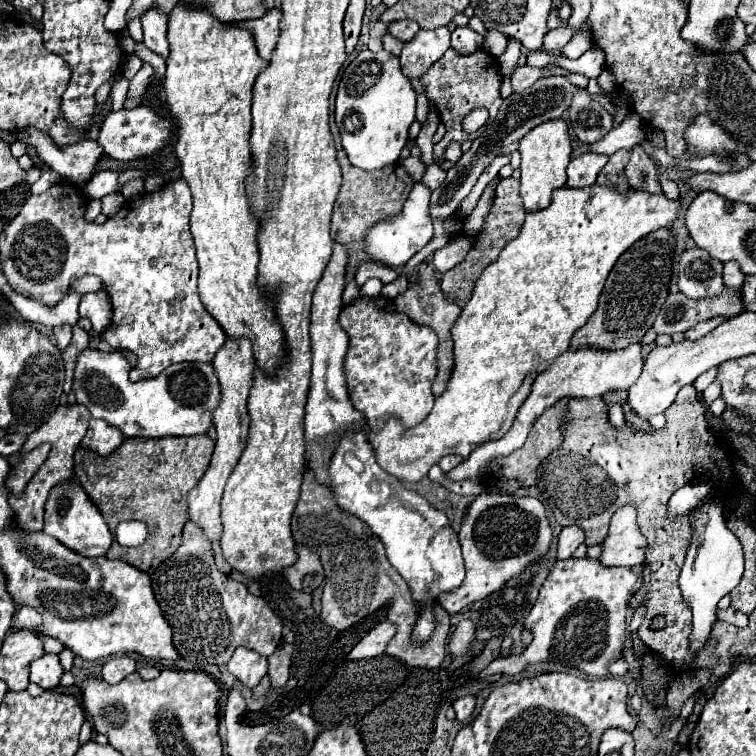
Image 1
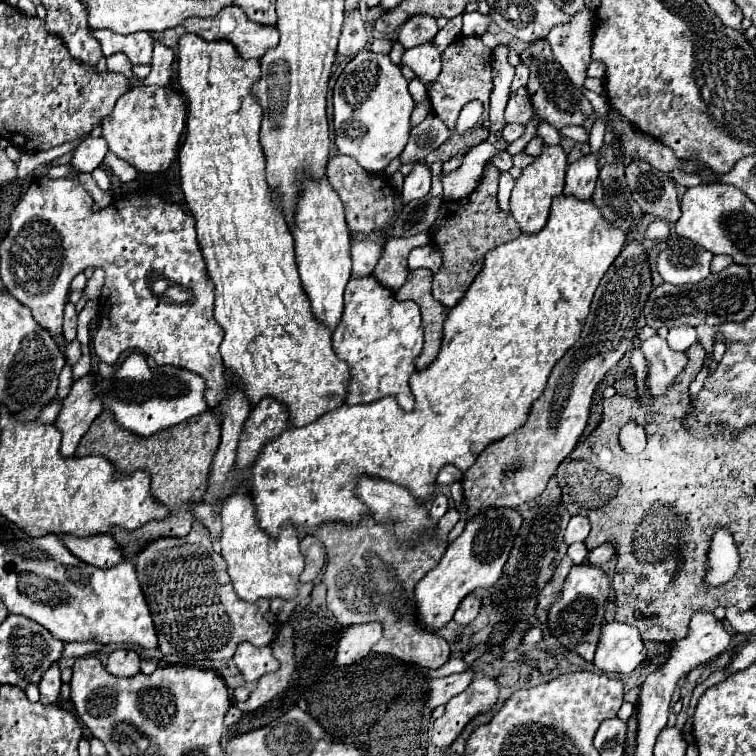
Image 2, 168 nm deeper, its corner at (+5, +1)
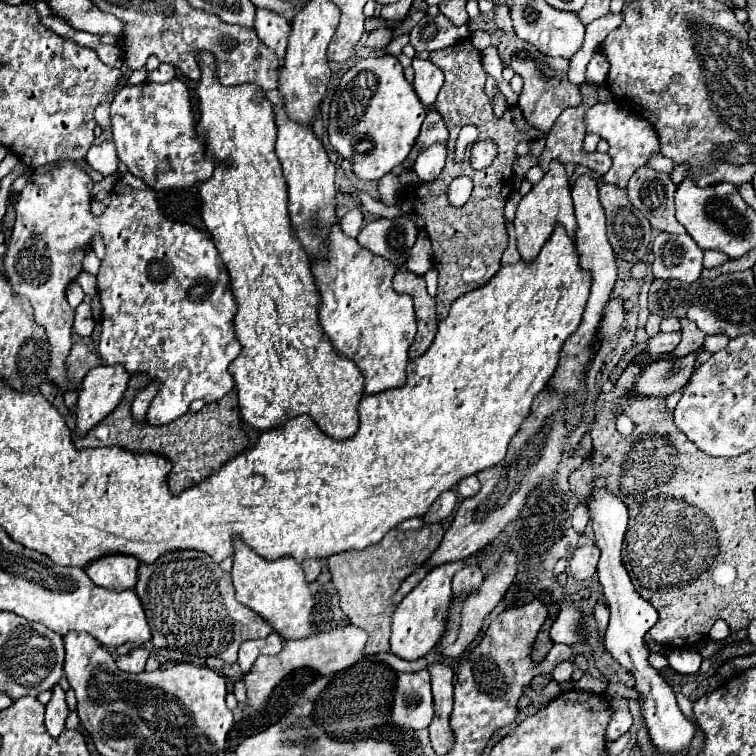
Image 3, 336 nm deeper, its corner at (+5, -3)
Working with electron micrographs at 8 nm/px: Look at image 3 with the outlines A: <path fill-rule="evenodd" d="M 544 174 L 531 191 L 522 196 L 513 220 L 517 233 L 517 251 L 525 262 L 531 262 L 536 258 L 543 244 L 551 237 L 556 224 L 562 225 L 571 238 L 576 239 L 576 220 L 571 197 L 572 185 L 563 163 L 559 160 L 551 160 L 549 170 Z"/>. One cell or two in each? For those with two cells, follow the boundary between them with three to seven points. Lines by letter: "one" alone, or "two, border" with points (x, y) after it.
A: one

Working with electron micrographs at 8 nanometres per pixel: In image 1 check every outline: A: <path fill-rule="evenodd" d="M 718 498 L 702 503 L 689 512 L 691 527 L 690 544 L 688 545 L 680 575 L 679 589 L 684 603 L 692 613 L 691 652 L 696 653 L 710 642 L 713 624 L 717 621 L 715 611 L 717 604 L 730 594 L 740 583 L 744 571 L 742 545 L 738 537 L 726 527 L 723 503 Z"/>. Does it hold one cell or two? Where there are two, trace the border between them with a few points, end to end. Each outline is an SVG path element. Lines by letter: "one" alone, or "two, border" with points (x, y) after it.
A: one

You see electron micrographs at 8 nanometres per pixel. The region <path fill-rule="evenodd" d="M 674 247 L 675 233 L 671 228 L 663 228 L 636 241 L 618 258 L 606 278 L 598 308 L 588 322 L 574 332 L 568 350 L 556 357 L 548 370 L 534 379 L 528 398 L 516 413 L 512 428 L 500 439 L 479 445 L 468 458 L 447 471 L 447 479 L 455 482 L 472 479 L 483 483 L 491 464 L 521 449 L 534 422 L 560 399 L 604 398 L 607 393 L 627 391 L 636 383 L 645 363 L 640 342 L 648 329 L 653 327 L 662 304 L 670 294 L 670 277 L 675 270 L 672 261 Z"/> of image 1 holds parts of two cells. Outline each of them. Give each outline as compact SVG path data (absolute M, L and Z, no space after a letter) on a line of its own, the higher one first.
M671 228L658 229L631 245L616 261L608 278L606 278L598 308L588 319L588 322L574 332L569 348L592 346L598 349L620 350L629 347L630 344L641 342L648 329L653 327L654 320L662 308L662 304L664 304L668 294L670 294L670 290L668 290L670 277L675 270L672 261L674 247L676 247L675 233Z
M640 342L620 350L605 350L592 346L568 348L554 359L548 370L542 371L534 379L528 398L523 401L516 413L512 428L500 439L479 445L468 458L463 459L451 471L447 471L445 476L455 482L472 479L472 481L483 483L483 478L488 474L491 464L521 449L526 443L534 422L544 414L546 409L552 407L553 403L557 403L562 398L604 398L607 393L627 391L640 378L644 363L645 358L643 358Z

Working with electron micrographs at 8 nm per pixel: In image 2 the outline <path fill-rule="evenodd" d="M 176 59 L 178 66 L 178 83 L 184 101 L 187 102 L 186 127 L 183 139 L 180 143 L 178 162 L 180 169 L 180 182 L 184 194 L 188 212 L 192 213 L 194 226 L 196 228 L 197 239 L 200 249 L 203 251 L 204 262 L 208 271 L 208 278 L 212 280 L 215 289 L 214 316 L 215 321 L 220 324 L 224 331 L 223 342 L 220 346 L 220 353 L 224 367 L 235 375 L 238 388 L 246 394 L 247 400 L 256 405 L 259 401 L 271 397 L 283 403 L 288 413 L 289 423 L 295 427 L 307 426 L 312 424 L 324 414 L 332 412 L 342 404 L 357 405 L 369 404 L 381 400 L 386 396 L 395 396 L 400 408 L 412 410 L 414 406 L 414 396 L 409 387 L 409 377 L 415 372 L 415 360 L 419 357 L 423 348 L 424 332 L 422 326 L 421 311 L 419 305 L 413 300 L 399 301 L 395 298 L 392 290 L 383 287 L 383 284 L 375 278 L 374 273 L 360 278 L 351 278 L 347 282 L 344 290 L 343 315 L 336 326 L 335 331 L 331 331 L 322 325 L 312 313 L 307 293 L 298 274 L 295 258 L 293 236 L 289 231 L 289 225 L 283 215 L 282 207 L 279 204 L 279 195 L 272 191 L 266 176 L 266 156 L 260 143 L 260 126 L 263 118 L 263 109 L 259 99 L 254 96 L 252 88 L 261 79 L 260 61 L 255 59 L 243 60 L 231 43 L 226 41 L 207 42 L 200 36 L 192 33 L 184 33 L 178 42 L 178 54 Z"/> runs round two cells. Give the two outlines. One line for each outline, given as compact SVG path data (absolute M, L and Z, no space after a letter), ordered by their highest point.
M184 33L178 42L178 54L176 59L178 66L178 83L184 101L187 102L186 127L183 139L180 143L178 162L180 169L180 182L184 194L188 212L192 213L194 226L196 228L197 239L200 249L203 251L204 262L208 271L208 278L212 280L215 289L214 316L215 321L220 324L224 331L223 342L220 346L220 353L224 367L235 375L238 388L246 394L247 400L256 405L259 401L271 397L283 403L288 413L289 423L295 427L307 426L312 424L324 414L332 412L346 402L351 373L349 366L344 360L339 360L332 348L332 331L322 325L312 313L307 293L298 274L295 258L293 236L289 231L289 225L283 215L282 207L279 204L279 195L272 191L266 176L266 156L260 143L260 126L263 118L263 109L259 99L254 96L252 88L261 79L260 61L255 59L243 60L231 43L226 41L207 42L200 36L192 33Z
M374 273L360 278L351 278L344 290L343 315L332 331L332 348L339 360L344 360L349 366L351 380L349 381L347 405L369 404L386 396L395 396L400 408L412 410L414 396L409 387L409 377L415 372L415 360L423 348L424 332L419 305L413 300L399 301L392 290L383 287L375 278Z

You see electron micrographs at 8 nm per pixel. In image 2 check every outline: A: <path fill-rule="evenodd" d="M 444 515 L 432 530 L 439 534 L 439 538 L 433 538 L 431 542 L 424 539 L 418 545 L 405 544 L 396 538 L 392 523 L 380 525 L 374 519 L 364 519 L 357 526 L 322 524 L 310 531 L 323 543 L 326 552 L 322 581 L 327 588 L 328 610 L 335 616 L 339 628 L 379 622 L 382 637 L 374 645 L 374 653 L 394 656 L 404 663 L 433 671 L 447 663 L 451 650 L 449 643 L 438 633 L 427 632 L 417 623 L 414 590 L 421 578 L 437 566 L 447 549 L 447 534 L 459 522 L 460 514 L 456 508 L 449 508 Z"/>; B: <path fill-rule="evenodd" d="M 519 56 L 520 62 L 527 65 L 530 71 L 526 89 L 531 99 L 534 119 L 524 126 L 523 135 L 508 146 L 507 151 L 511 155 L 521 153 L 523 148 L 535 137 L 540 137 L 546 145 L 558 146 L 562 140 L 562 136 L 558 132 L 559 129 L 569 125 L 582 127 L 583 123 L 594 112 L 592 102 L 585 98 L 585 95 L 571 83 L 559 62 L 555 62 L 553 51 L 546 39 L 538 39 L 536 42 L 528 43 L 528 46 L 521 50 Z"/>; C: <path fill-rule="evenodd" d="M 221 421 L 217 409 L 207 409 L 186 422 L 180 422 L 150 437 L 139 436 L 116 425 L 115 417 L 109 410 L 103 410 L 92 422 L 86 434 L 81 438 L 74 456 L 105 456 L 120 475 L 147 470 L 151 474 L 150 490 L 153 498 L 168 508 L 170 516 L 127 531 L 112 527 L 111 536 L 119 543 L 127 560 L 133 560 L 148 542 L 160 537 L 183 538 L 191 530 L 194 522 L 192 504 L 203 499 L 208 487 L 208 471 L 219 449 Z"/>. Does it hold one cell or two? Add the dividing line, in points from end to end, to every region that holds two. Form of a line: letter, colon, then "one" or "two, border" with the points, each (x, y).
A: one
B: two, border (558, 129), (547, 121), (543, 121), (536, 129), (536, 136)
C: one

